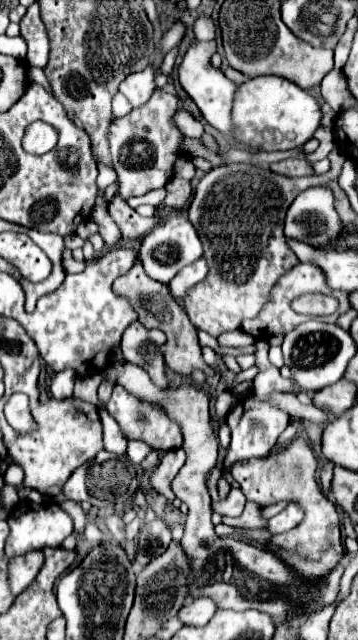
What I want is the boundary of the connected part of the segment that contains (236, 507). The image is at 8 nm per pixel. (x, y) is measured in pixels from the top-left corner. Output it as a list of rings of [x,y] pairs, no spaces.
[[[232,488],[223,501],[215,502],[212,500],[211,508],[213,512],[221,514],[221,516],[239,516],[242,514],[246,502],[246,497],[241,490]]]

